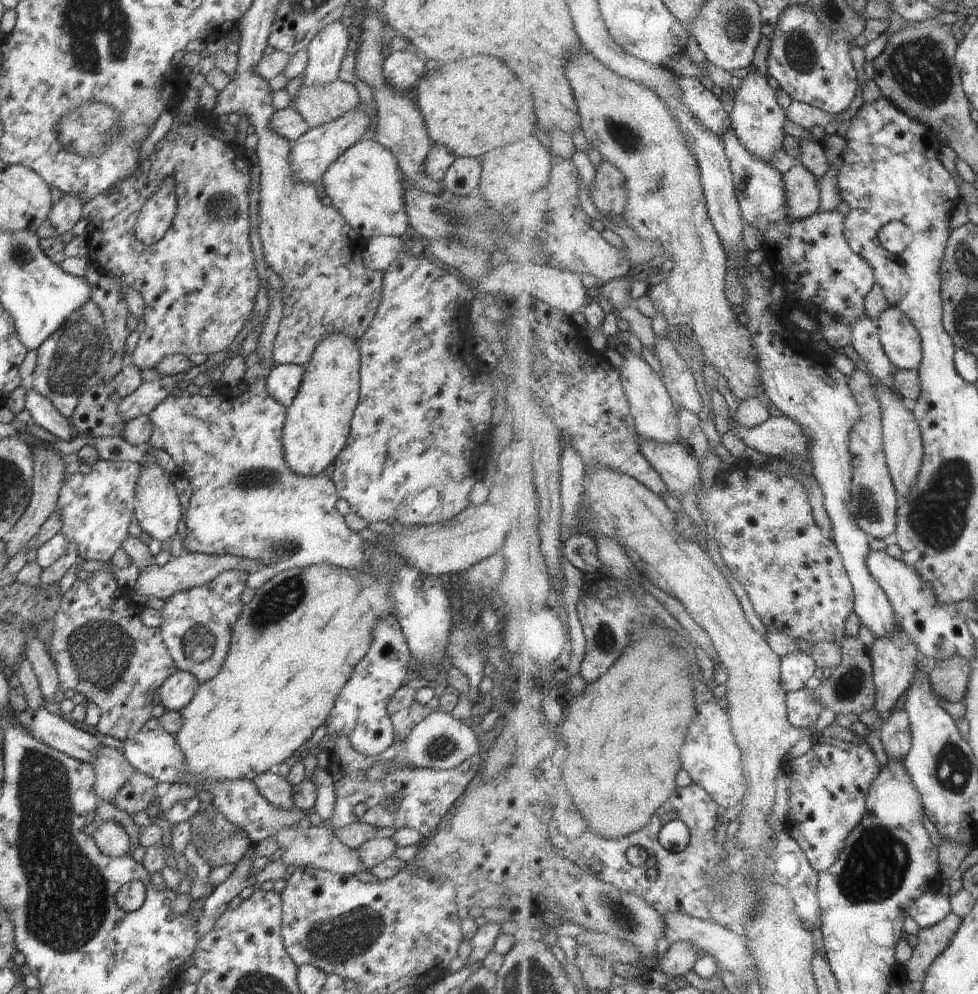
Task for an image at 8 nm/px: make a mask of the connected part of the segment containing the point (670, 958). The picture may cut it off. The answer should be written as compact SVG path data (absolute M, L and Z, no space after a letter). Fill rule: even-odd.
M688 941L670 943L669 951L660 959L658 969L672 976L685 976L695 970L700 953L694 943Z

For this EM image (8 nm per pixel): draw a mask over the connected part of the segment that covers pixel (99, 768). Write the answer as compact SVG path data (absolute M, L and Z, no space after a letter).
M102 744L92 766L95 770L95 793L99 800L110 803L128 779L138 772L121 750Z

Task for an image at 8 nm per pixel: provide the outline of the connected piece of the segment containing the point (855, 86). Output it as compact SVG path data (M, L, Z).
M811 4L785 10L778 27L771 55L769 74L776 78L795 101L804 101L839 116L852 107L860 93L858 70L852 60L852 48L861 44L849 30L834 32L818 18Z

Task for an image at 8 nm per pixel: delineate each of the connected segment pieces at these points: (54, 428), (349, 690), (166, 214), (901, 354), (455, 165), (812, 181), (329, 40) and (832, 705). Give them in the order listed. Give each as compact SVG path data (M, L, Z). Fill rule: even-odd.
M29 384L25 400L25 408L30 412L33 423L42 426L60 440L71 441L78 436L70 420L62 416L45 396L37 393Z
M392 614L388 615L375 626L367 655L354 667L348 682L339 692L325 720L328 728L326 737L336 734L349 738L354 750L367 757L385 755L387 748L394 744L393 724L388 716L387 702L404 684L411 658L399 621Z
M171 176L163 181L156 194L144 202L135 222L138 240L147 245L158 242L170 228L176 211L175 182Z
M890 307L878 320L881 339L898 369L917 371L925 360L922 333L914 321L898 307Z
M456 157L442 182L451 195L468 197L477 193L481 179L481 166L477 158Z
M797 164L786 173L791 188L789 215L796 220L813 217L821 211L820 179L804 164Z
M334 21L324 25L307 46L307 67L303 85L325 85L338 80L338 72L348 46L346 24Z
M860 636L847 637L843 644L843 661L835 669L832 678L823 680L822 684L812 690L817 699L820 699L828 709L838 714L864 714L876 709L877 686L875 683L875 664L867 644Z

